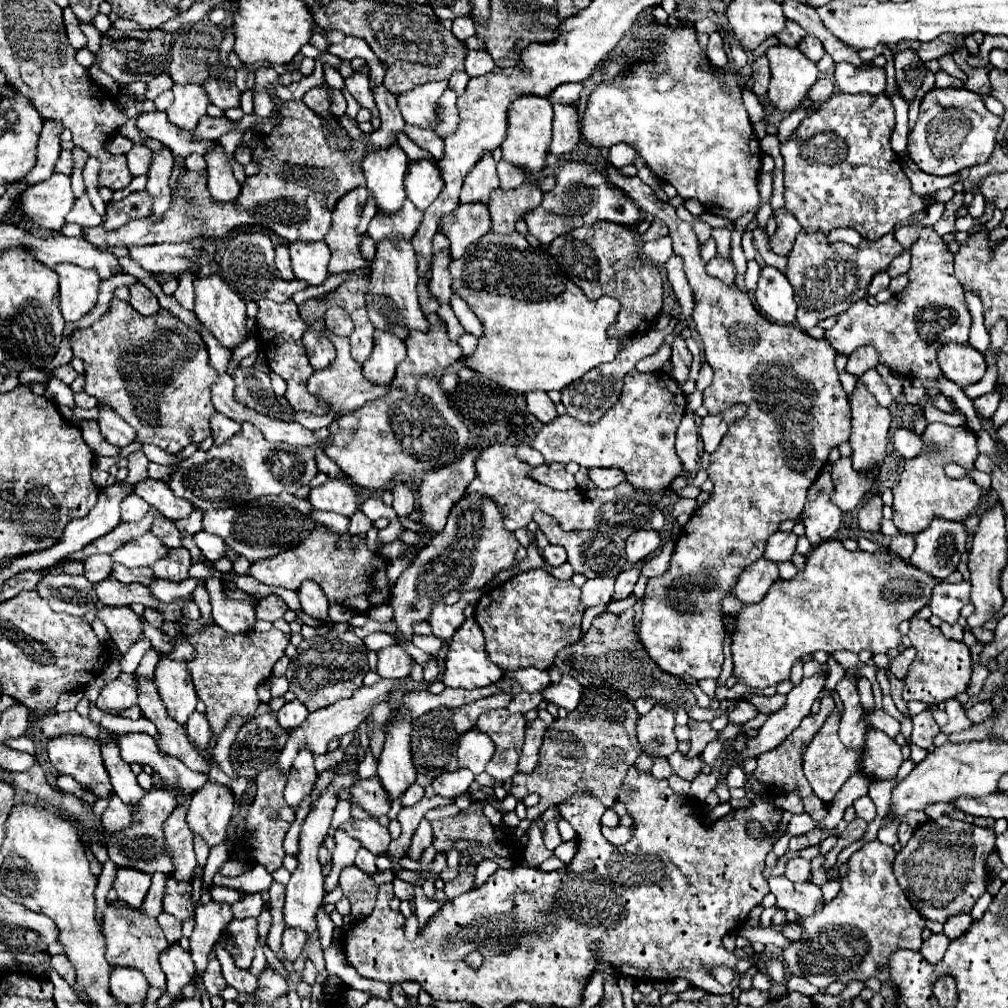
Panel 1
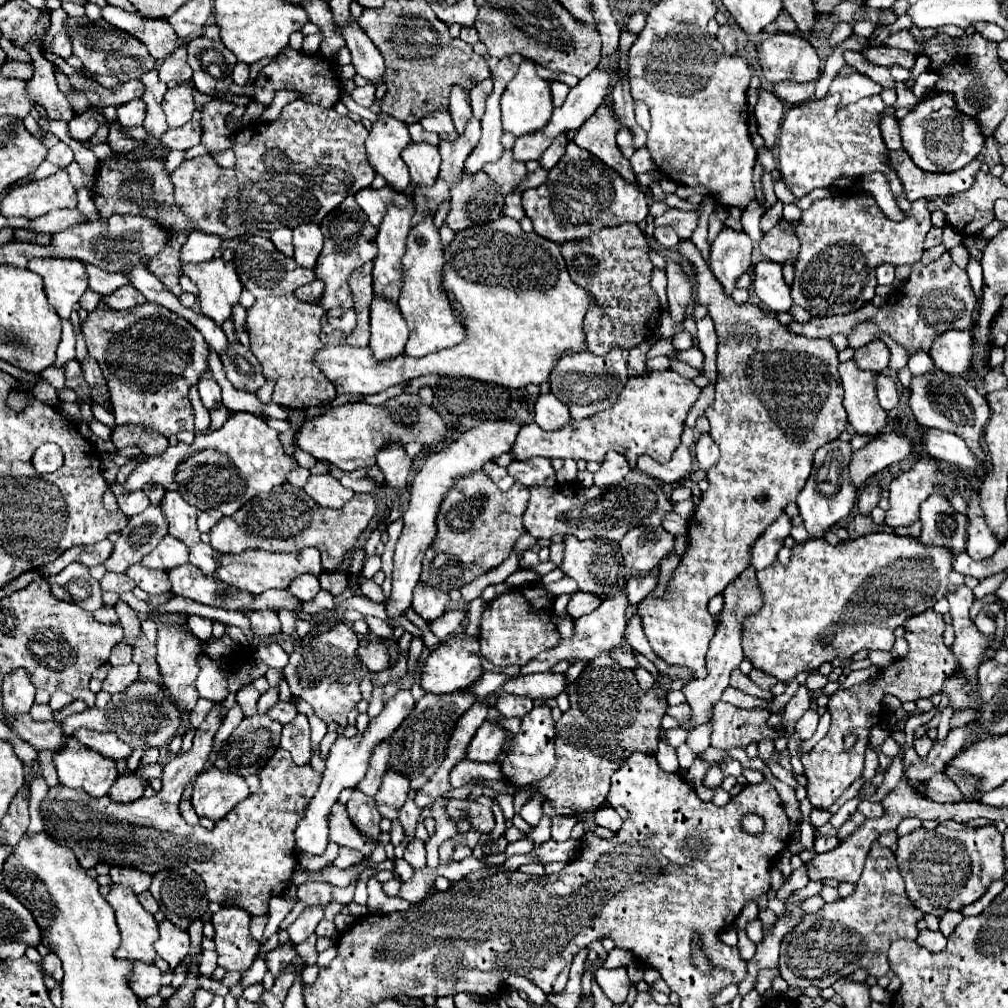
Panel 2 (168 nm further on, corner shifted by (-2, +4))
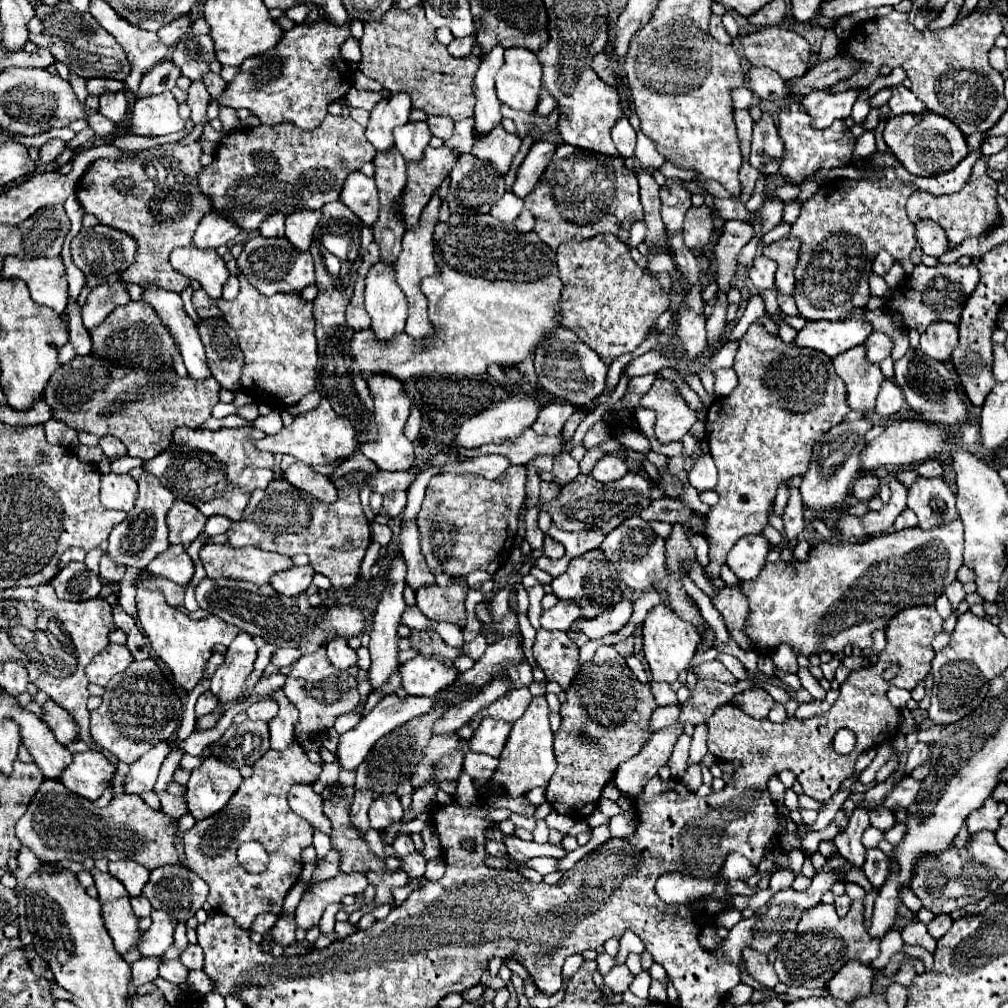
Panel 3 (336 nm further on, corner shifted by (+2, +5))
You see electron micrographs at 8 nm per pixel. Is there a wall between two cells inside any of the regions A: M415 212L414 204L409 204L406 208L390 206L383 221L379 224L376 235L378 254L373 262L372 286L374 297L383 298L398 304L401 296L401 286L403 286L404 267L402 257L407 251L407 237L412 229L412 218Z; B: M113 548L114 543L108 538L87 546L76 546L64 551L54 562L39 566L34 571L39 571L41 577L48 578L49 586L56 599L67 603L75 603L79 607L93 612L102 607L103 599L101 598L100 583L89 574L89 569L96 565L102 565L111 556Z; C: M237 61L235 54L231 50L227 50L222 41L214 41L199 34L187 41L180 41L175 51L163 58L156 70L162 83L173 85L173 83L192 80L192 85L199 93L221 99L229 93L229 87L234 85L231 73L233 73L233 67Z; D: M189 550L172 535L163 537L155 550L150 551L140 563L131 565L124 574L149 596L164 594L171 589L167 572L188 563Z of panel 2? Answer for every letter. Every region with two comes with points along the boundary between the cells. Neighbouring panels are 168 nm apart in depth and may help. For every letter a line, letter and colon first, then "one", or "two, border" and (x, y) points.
A: one
B: two, border (89, 568), (85, 564), (73, 561), (59, 572), (47, 577)
C: two, border (187, 41), (187, 62), (192, 70), (192, 79)
D: two, border (139, 564), (148, 568), (162, 569), (166, 572)

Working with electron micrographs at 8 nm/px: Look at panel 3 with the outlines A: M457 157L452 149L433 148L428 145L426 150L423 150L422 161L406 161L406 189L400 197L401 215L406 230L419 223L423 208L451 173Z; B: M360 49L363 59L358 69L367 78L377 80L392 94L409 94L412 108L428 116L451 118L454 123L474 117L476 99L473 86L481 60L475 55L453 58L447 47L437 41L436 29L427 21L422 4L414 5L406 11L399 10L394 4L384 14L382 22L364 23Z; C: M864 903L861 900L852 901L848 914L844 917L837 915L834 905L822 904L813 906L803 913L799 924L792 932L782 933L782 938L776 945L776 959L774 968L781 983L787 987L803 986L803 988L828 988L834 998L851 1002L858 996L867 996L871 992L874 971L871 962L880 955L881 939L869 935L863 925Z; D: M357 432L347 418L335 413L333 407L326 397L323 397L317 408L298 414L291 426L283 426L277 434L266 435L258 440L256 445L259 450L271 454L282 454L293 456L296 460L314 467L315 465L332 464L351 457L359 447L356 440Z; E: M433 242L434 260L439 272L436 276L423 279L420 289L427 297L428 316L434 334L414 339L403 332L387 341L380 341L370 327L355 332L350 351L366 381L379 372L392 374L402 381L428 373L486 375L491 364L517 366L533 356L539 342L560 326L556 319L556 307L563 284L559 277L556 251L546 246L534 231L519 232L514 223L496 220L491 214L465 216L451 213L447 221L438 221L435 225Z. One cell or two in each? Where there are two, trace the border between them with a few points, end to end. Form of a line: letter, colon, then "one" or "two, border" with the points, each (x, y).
A: one
B: one
C: two, border (868, 965), (857, 959), (849, 960), (826, 982), (826, 986)
D: one
E: one

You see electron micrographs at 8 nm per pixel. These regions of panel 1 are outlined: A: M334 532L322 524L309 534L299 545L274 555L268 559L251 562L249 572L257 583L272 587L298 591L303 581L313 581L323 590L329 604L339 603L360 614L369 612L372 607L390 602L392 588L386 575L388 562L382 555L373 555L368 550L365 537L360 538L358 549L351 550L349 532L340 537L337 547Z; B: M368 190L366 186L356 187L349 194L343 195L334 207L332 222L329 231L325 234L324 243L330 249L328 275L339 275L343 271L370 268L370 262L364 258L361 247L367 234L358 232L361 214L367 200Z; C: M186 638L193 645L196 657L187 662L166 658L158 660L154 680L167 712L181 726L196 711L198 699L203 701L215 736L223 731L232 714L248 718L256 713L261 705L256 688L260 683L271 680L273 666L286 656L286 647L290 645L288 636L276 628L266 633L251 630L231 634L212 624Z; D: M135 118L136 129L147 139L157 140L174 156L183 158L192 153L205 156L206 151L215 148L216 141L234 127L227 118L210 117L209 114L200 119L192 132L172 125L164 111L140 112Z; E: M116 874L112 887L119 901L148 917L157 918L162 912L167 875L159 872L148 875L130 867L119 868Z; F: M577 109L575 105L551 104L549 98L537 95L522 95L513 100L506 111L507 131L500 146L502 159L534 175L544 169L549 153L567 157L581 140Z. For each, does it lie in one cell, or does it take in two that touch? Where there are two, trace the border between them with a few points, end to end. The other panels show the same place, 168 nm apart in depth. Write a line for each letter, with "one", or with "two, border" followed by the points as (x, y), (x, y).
A: one
B: one
C: two, border (187, 662), (192, 680), (198, 698)
D: two, border (192, 132), (197, 139), (213, 139), (215, 141)
E: two, border (151, 875), (150, 887), (146, 891), (140, 909)
F: two, border (553, 104), (551, 139), (547, 149), (548, 153)

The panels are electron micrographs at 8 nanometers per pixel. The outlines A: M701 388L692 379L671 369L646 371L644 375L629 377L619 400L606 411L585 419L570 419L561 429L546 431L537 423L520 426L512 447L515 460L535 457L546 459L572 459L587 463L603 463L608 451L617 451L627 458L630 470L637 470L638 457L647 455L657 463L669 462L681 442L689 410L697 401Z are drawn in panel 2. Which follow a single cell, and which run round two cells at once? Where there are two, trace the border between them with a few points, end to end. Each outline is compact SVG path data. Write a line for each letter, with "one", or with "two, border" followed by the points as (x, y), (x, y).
A: one

